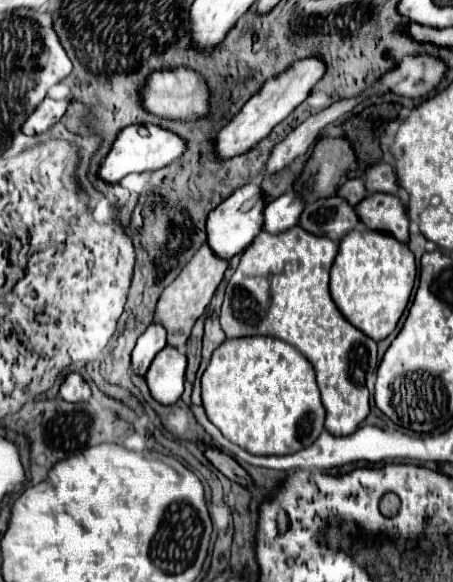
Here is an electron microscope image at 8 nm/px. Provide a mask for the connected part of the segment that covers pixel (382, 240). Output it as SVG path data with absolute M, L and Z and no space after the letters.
M357 227L341 239L339 253L331 267L329 287L331 297L343 317L371 339L381 341L395 331L409 303L415 277L415 257L407 245L393 239L393 235Z

